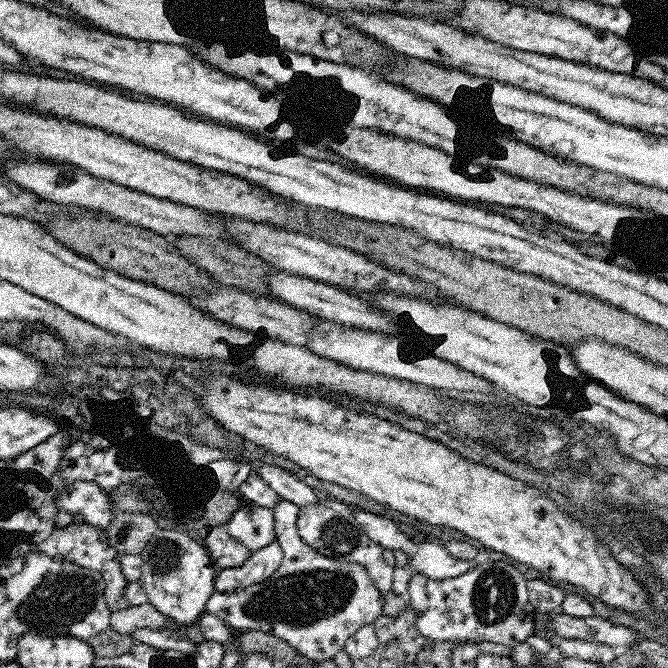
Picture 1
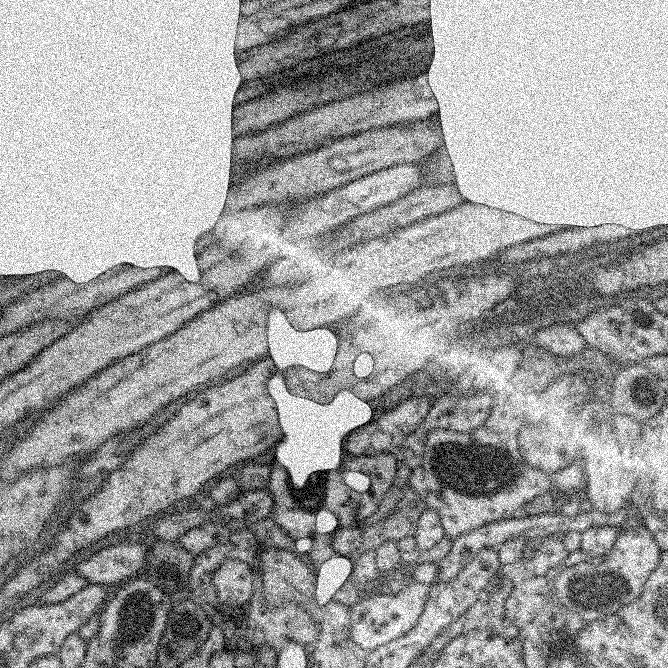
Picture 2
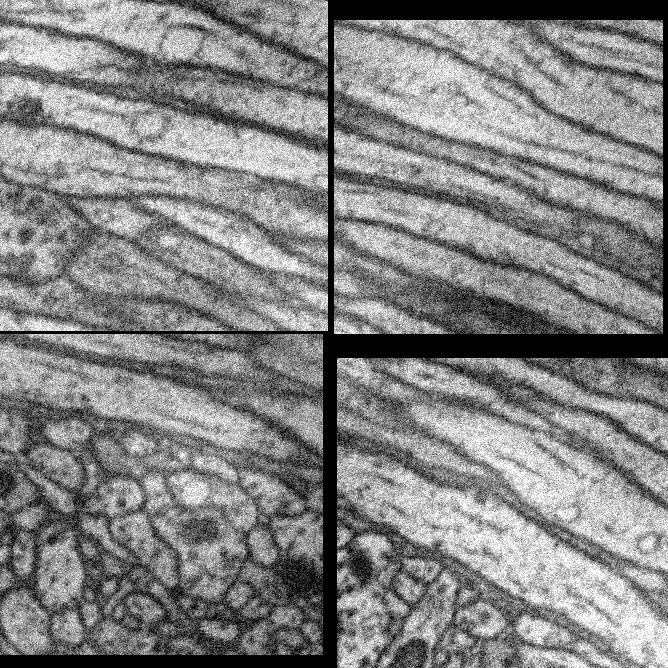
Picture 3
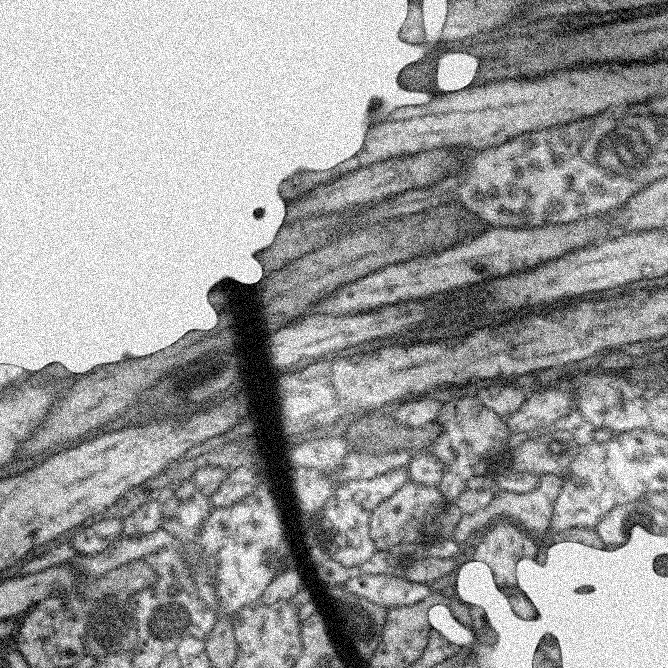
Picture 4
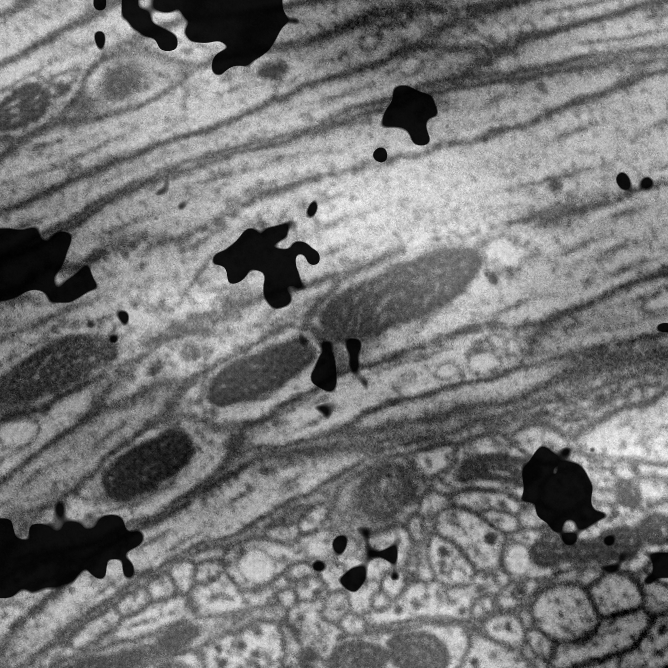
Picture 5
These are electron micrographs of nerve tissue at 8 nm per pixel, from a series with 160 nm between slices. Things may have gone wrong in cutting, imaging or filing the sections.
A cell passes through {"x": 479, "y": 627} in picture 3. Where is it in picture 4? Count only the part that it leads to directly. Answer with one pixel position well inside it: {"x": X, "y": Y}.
{"x": 150, "y": 518}

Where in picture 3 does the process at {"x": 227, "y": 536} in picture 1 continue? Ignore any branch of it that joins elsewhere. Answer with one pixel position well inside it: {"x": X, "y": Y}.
{"x": 65, "y": 468}

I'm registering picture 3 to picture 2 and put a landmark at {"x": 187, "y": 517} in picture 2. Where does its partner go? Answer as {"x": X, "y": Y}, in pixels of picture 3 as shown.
{"x": 488, "y": 599}

